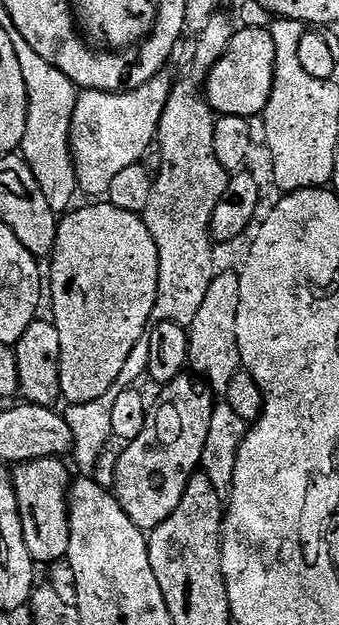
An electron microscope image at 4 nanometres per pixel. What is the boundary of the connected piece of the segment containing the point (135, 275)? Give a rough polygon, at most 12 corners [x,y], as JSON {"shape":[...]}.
{"shape":[[109,201],[52,244],[57,387],[94,402],[147,334],[158,250]]}

